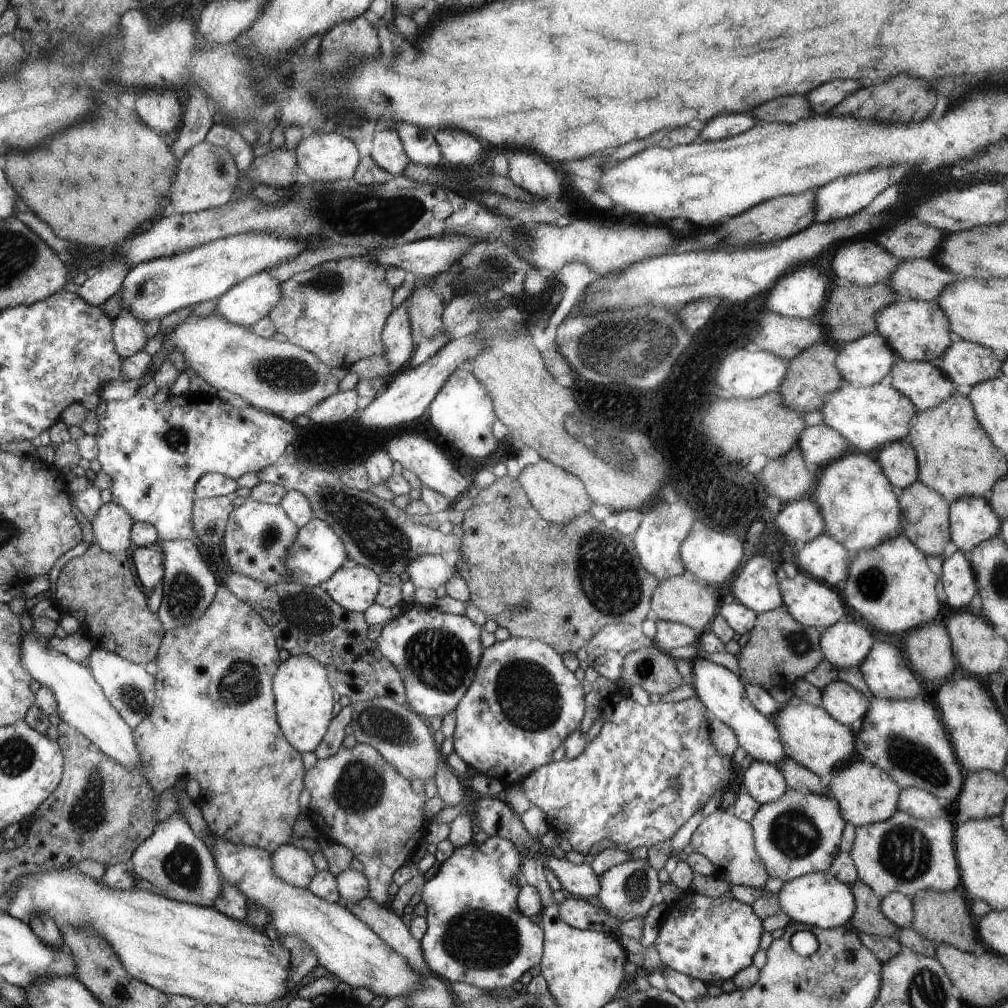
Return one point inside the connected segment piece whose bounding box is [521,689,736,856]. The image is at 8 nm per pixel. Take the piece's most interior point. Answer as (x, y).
(619, 789)

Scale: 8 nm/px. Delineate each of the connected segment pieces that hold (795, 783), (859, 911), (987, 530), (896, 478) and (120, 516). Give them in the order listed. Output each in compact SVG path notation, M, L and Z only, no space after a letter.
M785 757L781 763L778 763L777 768L783 773L785 782L790 789L830 796L827 790L827 780L799 766L789 757Z
M857 881L851 892L855 899L855 910L848 924L858 933L892 937L897 930L890 920L887 920L881 912L878 896L861 881Z
M964 496L950 504L950 539L965 555L974 552L978 544L994 540L1002 522L986 498Z
M905 441L886 444L878 452L878 465L896 490L918 482L918 462L915 451Z
M103 504L92 522L94 541L108 553L133 550L132 531L135 521L121 505Z

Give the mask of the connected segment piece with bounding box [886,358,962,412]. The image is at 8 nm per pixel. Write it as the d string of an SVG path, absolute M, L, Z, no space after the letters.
M900 358L886 376L887 384L910 398L919 412L936 408L944 400L950 400L954 394L962 391L933 362L920 363Z

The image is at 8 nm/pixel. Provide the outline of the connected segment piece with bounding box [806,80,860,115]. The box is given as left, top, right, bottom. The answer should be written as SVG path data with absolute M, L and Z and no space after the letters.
M834 80L834 82L818 86L806 98L812 106L813 115L829 115L829 111L834 106L840 104L846 96L854 94L858 88L860 84L854 80Z

